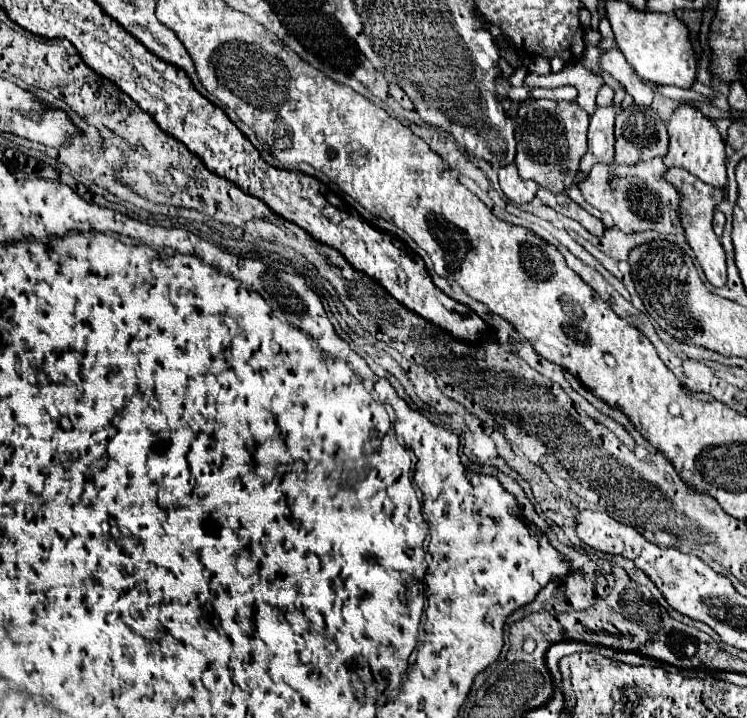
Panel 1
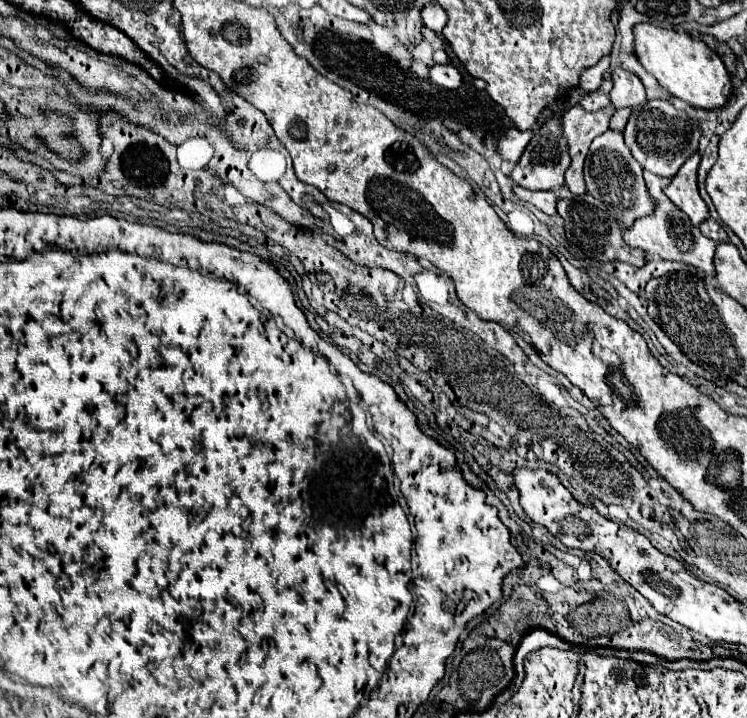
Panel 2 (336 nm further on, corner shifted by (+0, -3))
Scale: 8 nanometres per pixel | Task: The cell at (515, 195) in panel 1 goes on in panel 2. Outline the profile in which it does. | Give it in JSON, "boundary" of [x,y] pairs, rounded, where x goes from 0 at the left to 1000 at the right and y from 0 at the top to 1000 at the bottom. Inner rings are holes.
{"boundary":[[[688,260],[688,272],[704,283],[712,283],[715,288],[720,288],[723,294],[728,294],[731,299],[742,302],[747,299],[744,294],[744,269],[742,266],[712,266],[712,263],[701,263],[701,260]]]}

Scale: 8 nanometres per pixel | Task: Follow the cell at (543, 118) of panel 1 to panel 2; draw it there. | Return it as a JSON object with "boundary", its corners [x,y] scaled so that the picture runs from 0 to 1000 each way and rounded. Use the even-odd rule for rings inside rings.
{"boundary":[[[736,166],[728,171],[728,177],[723,177],[715,185],[712,196],[707,199],[701,216],[691,227],[683,247],[688,249],[688,255],[693,255],[704,263],[747,263],[755,258],[755,241],[758,241],[760,230],[763,230],[763,213],[760,213],[758,191],[752,188],[750,166]]]}

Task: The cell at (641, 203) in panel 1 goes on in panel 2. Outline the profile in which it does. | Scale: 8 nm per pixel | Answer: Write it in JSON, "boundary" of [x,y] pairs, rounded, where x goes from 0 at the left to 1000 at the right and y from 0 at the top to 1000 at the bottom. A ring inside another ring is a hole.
{"boundary":[[[862,238],[862,249],[865,249],[870,272],[881,280],[881,291],[870,302],[851,305],[851,311],[841,322],[835,322],[835,336],[841,341],[846,341],[846,344],[862,347],[870,355],[881,355],[886,361],[897,361],[897,364],[910,364],[910,366],[926,369],[926,372],[942,377],[948,386],[956,386],[956,347],[959,347],[959,338],[953,333],[942,330],[937,325],[937,319],[929,316],[924,311],[924,305],[918,305],[918,297],[908,294],[908,288],[902,288],[902,283],[897,283],[892,277],[886,263],[897,255],[897,249],[881,247],[881,244],[870,241],[870,238]]]}

